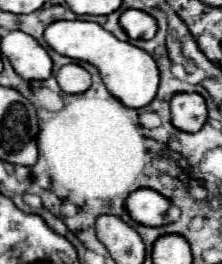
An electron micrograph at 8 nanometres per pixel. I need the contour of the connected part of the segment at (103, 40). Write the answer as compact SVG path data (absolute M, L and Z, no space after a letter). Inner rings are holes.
M76 19L76 21L58 21L58 23L52 23L46 29L44 37L46 37L46 43L56 53L66 55L66 57L76 59L76 61L92 63L100 71L102 81L106 83L108 91L118 101L122 101L126 107L140 109L140 107L146 107L156 97L158 67L156 67L156 61L152 59L152 55L148 55L146 51L142 51L142 49L138 49L130 43L118 41L112 33L102 29L98 23L80 21L80 19Z

